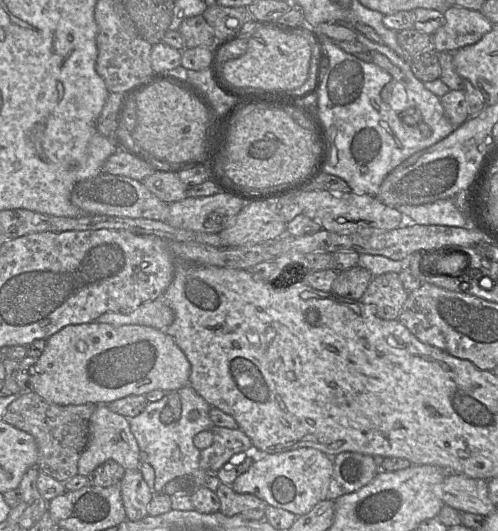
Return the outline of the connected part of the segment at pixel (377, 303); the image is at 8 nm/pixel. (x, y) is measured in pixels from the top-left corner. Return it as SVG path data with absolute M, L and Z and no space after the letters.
M389 272L374 276L366 288L361 302L379 318L398 319L408 292L404 289L397 273Z

